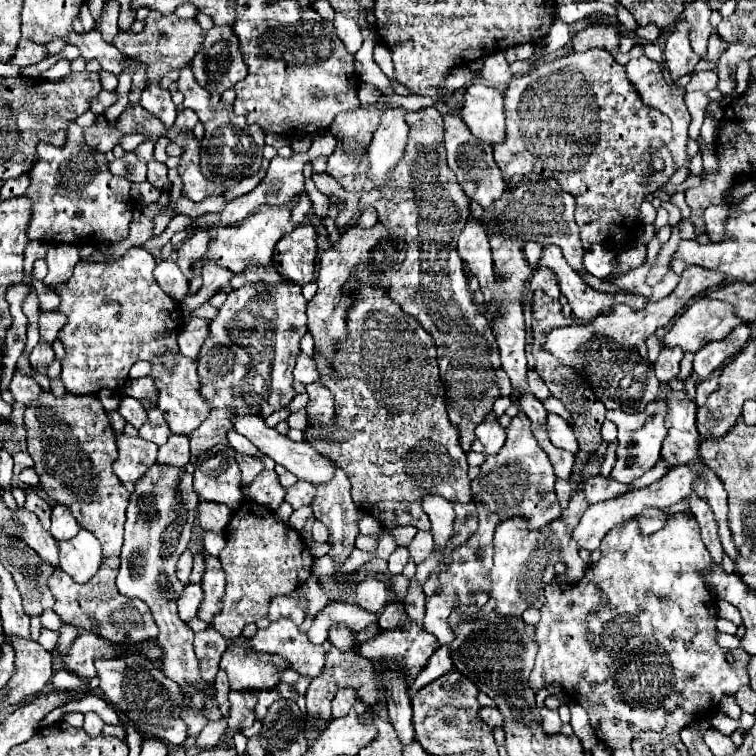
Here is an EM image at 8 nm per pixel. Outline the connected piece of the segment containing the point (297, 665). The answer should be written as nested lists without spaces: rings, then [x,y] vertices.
[[[291,620],[269,624],[265,630],[259,630],[249,642],[257,652],[285,656],[291,662],[291,668],[299,674],[315,678],[323,670],[323,646],[311,644],[307,640],[307,634],[303,634]]]

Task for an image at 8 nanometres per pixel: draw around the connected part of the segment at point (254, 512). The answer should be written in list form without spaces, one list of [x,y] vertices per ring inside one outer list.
[[[243,502],[231,516],[227,528],[225,528],[225,548],[219,552],[219,560],[223,564],[225,576],[227,576],[227,590],[225,590],[225,600],[223,600],[223,612],[215,616],[211,622],[213,628],[225,636],[227,640],[235,640],[241,636],[241,630],[249,622],[257,622],[259,618],[267,616],[269,602],[275,596],[289,596],[299,588],[303,582],[309,580],[311,576],[311,566],[313,566],[313,554],[309,546],[301,540],[299,532],[285,522],[279,522],[275,518],[275,512],[259,506],[255,502]]]

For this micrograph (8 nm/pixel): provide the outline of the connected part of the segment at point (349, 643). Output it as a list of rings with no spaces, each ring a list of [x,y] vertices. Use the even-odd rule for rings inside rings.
[[[337,624],[329,630],[329,640],[331,644],[339,650],[339,652],[353,652],[355,646],[357,646],[357,640],[355,640],[355,634],[353,630],[349,630],[347,626],[343,624]]]

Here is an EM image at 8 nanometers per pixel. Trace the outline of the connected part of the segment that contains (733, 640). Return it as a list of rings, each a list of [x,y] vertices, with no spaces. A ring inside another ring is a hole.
[[[719,632],[717,635],[717,642],[723,648],[735,649],[739,647],[739,644],[741,643],[741,638],[735,635],[729,635],[726,633]]]

